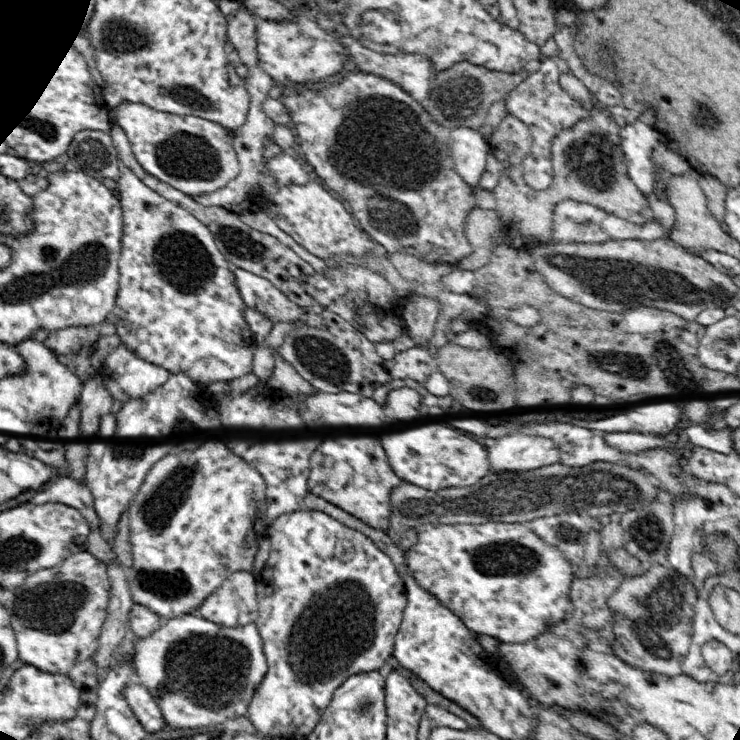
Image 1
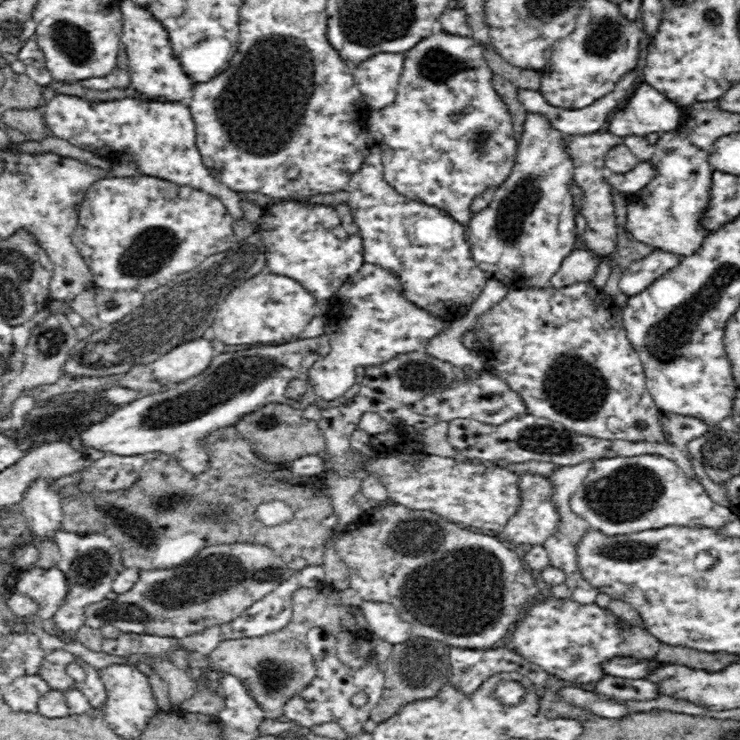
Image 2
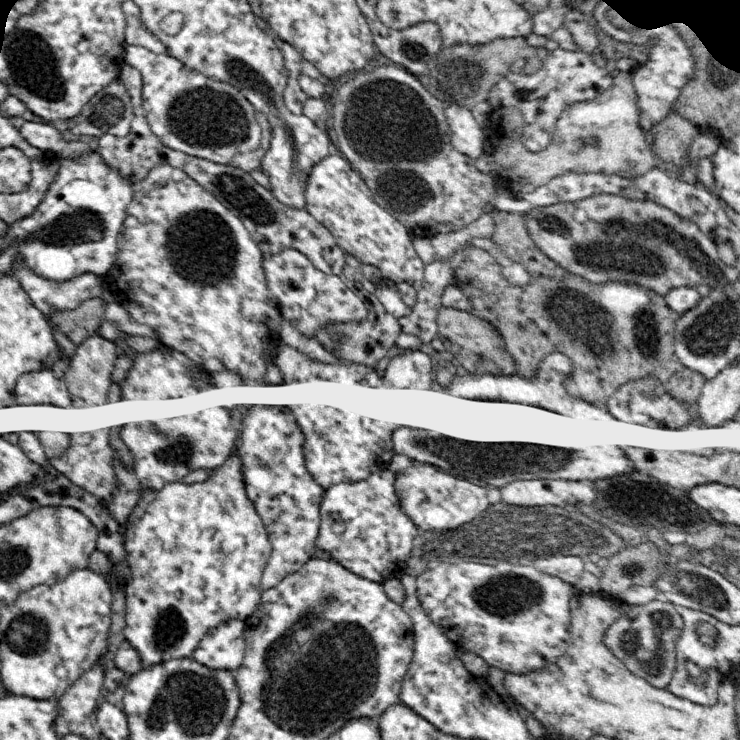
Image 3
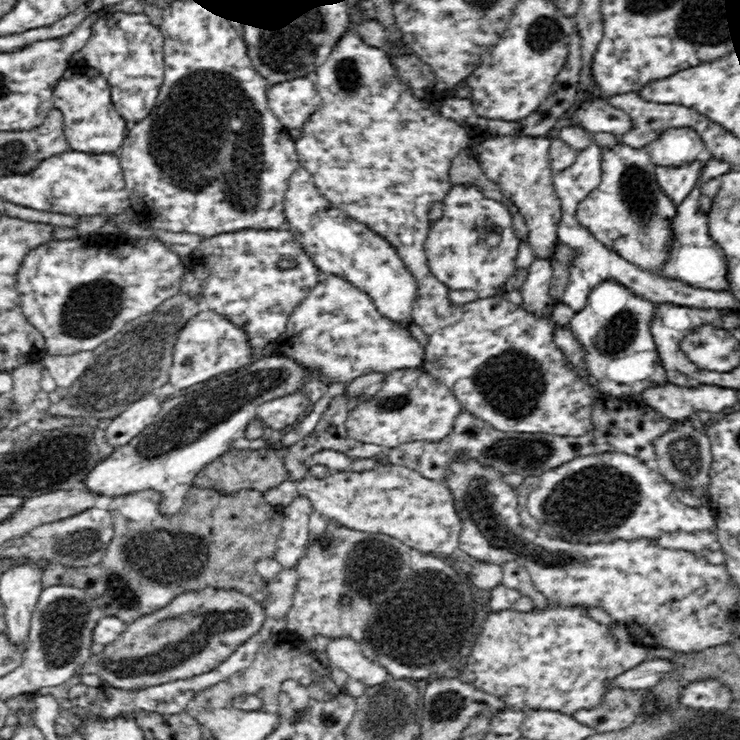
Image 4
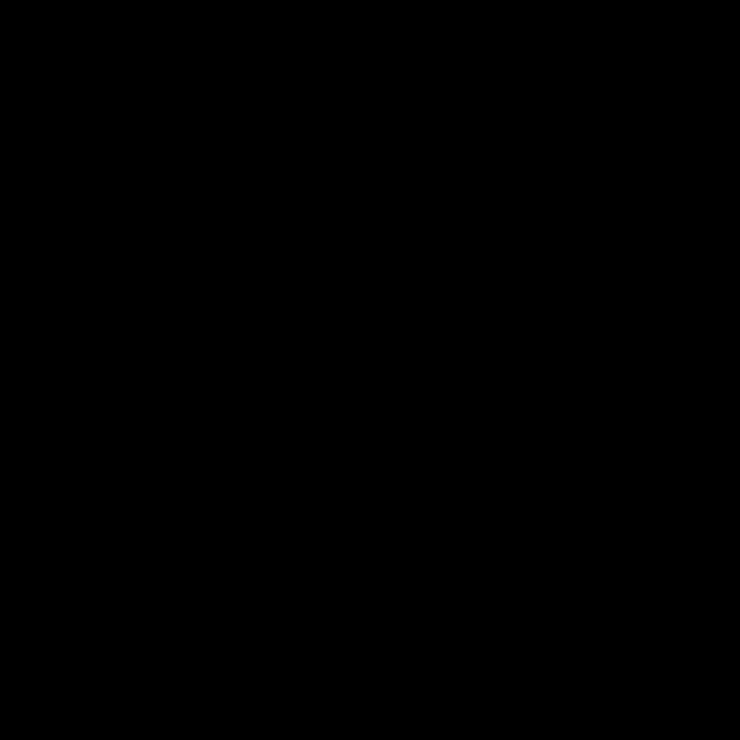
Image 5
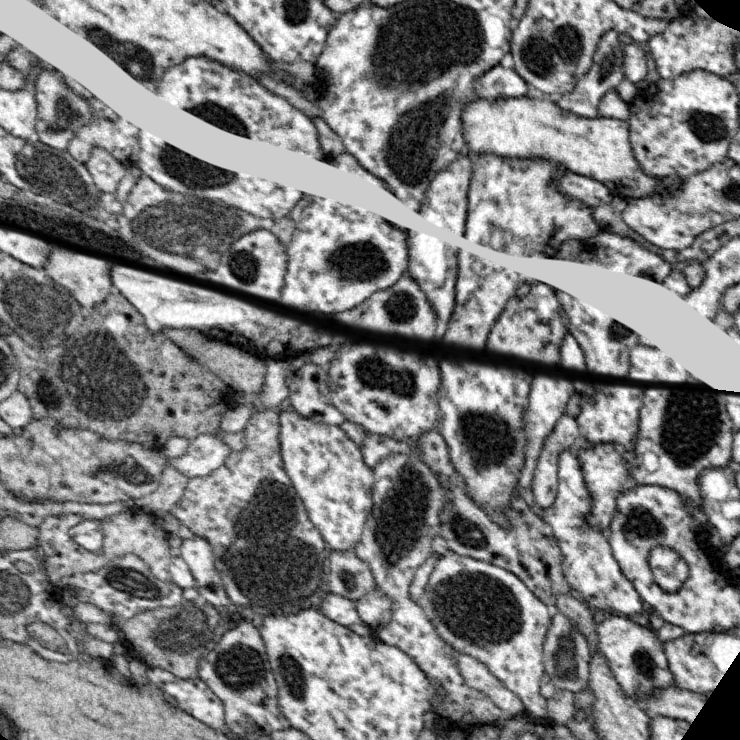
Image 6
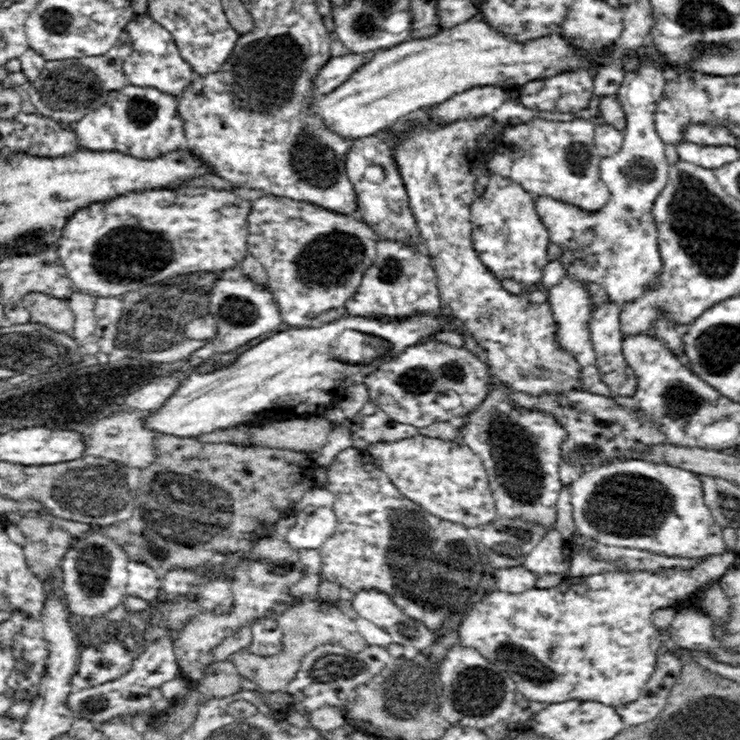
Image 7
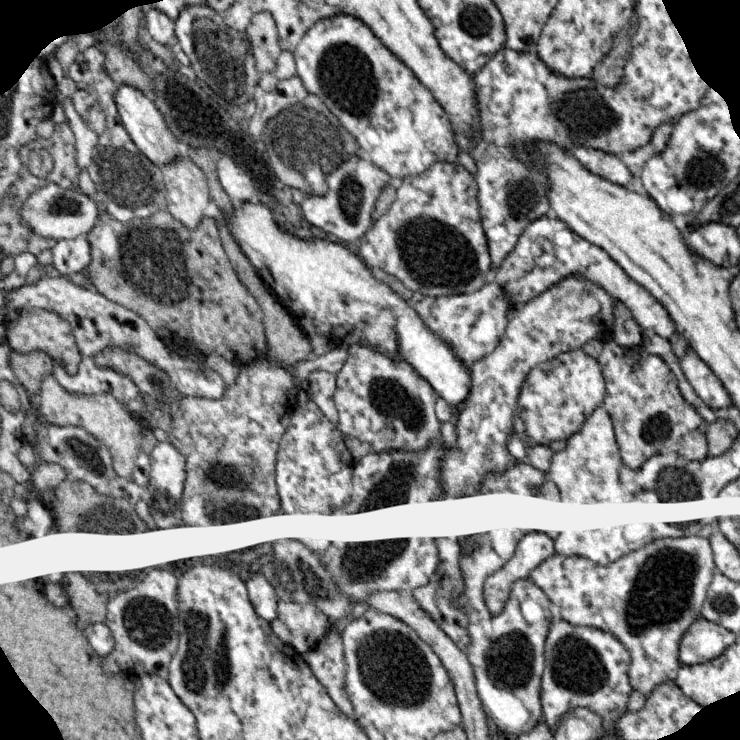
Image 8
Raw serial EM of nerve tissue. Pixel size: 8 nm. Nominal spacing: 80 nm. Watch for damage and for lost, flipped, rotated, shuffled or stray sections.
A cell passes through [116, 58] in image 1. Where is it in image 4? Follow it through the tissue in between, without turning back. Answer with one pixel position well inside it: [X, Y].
[669, 599]

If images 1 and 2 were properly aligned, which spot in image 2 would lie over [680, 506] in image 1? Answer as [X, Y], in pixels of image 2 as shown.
[28, 371]

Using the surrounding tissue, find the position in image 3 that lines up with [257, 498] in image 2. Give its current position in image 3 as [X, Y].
[524, 297]

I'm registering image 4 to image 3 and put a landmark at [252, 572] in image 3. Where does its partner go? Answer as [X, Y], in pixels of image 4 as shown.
[323, 174]

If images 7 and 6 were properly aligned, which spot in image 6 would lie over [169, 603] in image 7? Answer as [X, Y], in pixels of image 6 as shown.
[23, 444]

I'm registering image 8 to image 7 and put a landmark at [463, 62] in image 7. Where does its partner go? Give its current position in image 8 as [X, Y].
[681, 281]

